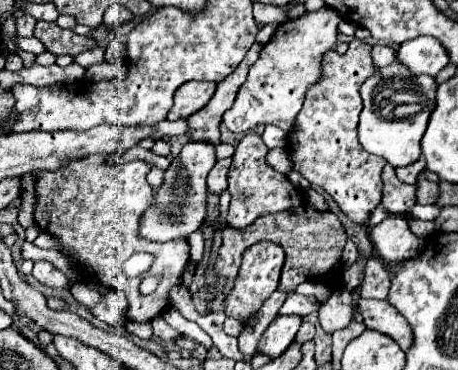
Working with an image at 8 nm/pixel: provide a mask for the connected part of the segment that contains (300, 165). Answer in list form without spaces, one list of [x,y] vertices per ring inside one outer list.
[[[354,39],[344,55],[338,55],[336,51],[324,55],[322,79],[306,93],[304,107],[296,117],[294,133],[288,135],[294,169],[312,185],[326,189],[336,199],[338,207],[356,223],[366,223],[368,215],[382,199],[382,169],[386,161],[384,157],[364,151],[356,135],[362,109],[360,85],[376,71],[372,47],[360,39]]]

